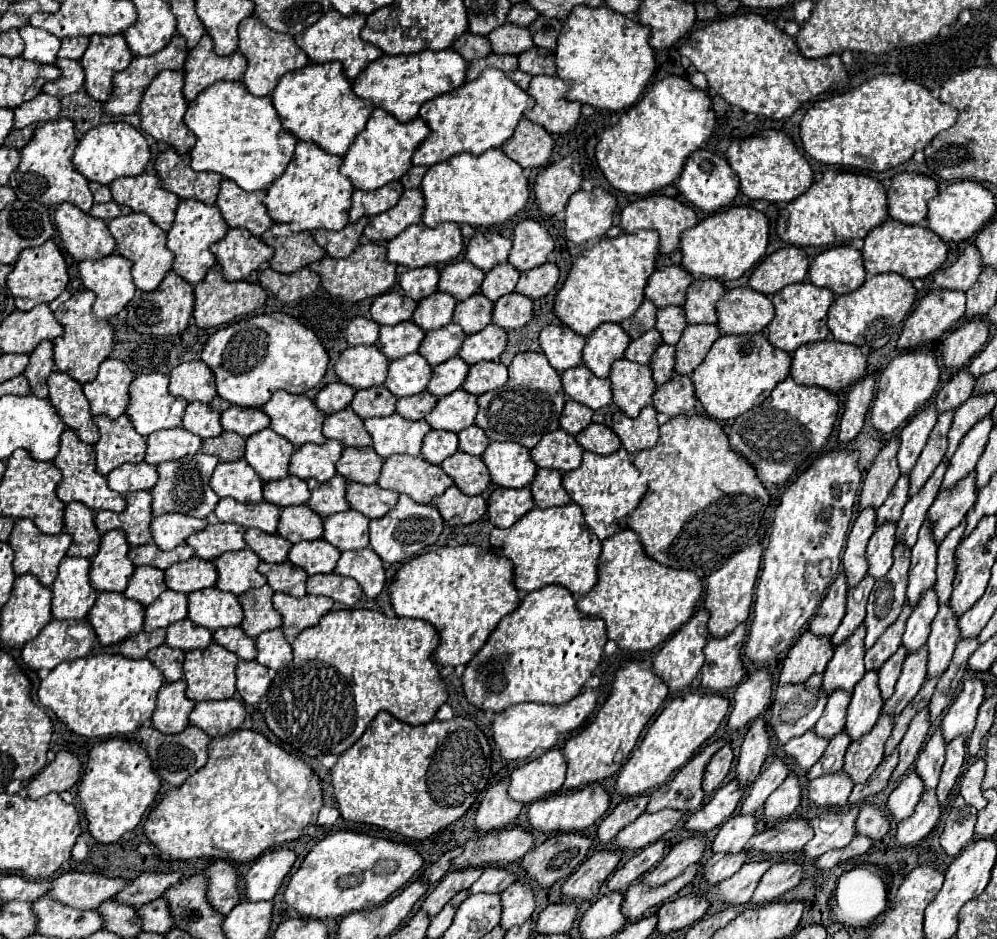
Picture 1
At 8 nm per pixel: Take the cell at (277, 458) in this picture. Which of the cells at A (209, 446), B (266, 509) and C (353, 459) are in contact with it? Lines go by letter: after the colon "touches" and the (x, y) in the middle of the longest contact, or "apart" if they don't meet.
A: touches (244, 448)
B: apart
C: apart

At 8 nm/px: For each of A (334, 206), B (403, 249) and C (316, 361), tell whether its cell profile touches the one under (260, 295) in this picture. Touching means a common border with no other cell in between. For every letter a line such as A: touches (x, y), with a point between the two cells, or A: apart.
A: apart
B: apart
C: touches (235, 320)

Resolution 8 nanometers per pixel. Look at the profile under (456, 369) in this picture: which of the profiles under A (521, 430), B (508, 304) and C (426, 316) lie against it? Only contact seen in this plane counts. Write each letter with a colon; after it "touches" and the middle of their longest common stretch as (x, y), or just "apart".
A: apart
B: apart
C: apart

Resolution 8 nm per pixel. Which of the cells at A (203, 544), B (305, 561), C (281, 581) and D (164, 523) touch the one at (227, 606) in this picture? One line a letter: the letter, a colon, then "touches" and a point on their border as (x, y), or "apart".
A: apart
B: apart
C: apart
D: apart

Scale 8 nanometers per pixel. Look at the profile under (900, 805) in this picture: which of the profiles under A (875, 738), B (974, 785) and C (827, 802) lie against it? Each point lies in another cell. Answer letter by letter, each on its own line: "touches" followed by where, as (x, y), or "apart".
A: apart
B: apart
C: apart

